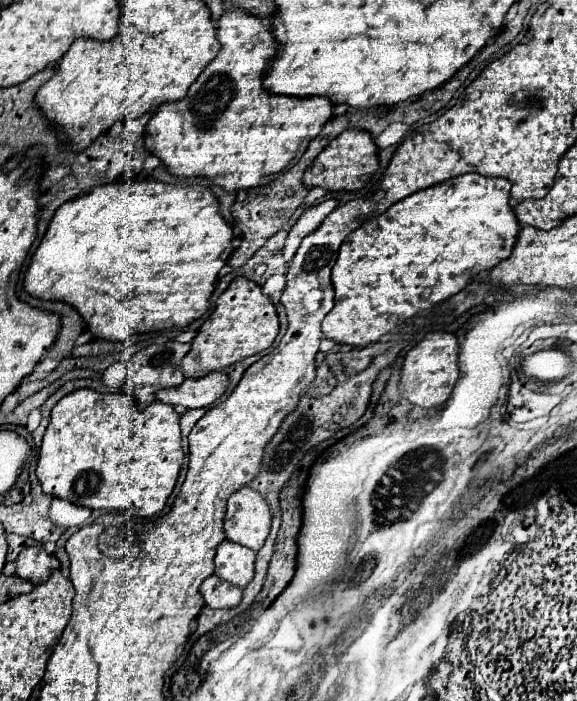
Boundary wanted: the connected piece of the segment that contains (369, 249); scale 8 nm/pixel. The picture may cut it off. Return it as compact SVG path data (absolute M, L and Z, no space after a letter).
M470 172L470 174L464 174L464 176L456 176L454 180L446 180L438 186L430 186L430 188L424 188L400 202L396 202L394 206L390 206L384 214L376 216L376 218L370 218L368 222L364 222L362 226L358 226L352 234L348 234L348 238L342 242L340 246L340 252L338 252L338 260L332 268L332 286L334 286L334 308L330 310L330 314L322 320L322 334L324 338L330 338L338 344L348 344L348 346L354 346L354 348L364 348L368 344L374 344L378 342L384 334L392 332L398 324L402 324L404 320L416 316L418 312L422 310L428 310L432 308L434 304L454 296L456 292L460 292L478 272L484 272L484 270L490 270L494 268L496 264L500 264L502 260L506 260L510 254L512 254L512 248L516 244L516 236L518 236L518 220L514 216L514 210L510 208L508 204L510 200L510 182L504 180L504 178L488 178L488 176L482 176L482 174L476 174L476 172Z

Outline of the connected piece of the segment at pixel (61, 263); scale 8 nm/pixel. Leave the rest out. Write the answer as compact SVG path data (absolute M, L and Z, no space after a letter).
M116 180L110 184L98 184L90 192L84 192L84 194L76 196L74 200L68 200L66 204L62 204L56 210L38 250L34 252L34 256L30 260L30 266L24 276L24 290L42 300L64 300L64 302L72 304L82 314L86 328L96 338L106 338L112 342L125 342L136 332L142 334L142 332L164 330L164 328L174 328L174 326L188 326L190 322L200 318L210 308L210 298L214 292L216 278L218 278L220 270L226 266L232 250L234 250L232 226L222 218L220 204L218 204L216 196L212 196L212 190L208 186L204 186L204 184L192 184L192 186L166 184L160 180L128 180L128 182Z

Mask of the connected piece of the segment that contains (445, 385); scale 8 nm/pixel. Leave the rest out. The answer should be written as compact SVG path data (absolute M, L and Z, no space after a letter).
M428 332L406 356L400 378L400 394L422 408L440 406L452 394L460 376L458 368L458 340L450 332Z

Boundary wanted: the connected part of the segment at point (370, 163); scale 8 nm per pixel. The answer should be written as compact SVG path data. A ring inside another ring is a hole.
M350 128L344 130L334 142L330 142L322 154L316 158L316 162L322 164L322 172L310 176L310 170L304 174L304 184L308 188L314 186L324 186L328 190L360 190L366 186L366 182L378 172L380 168L380 158L378 158L378 148L370 132Z

